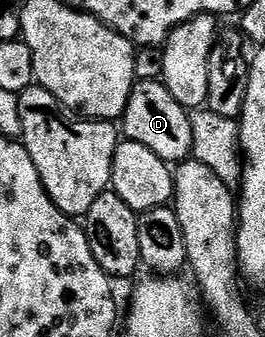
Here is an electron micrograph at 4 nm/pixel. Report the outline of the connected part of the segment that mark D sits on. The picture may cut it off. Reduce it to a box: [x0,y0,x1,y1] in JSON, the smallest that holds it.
[120,79,194,165]

